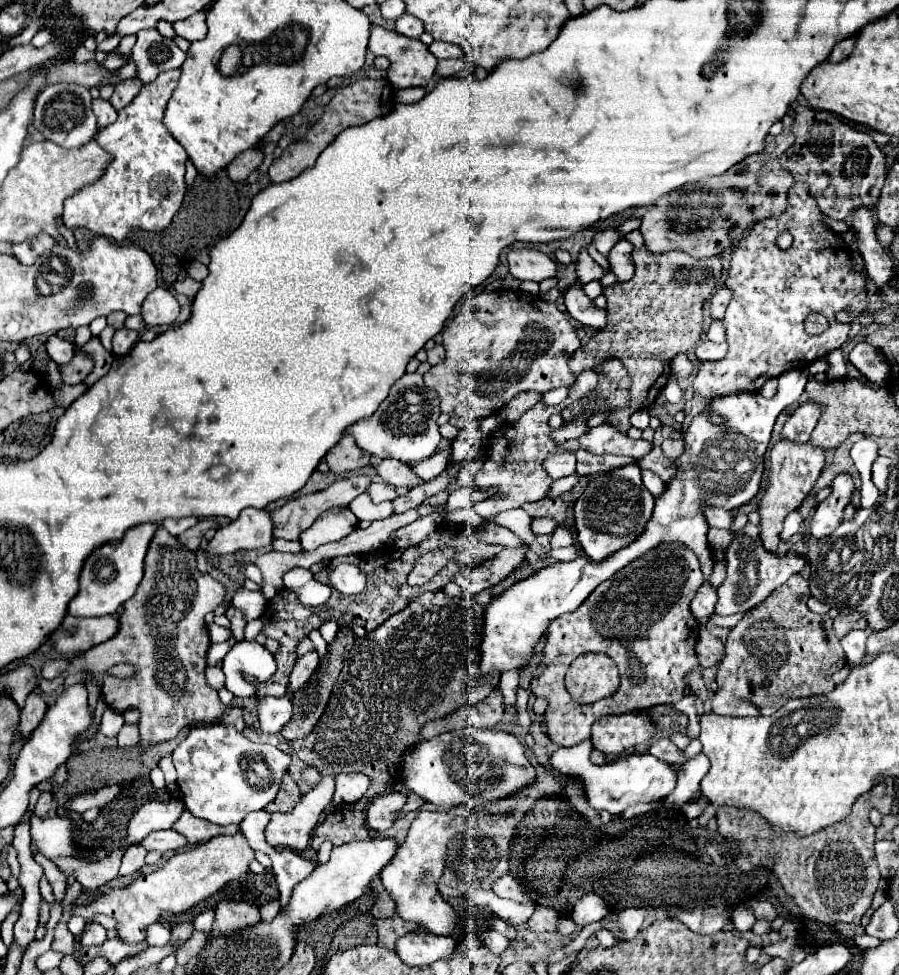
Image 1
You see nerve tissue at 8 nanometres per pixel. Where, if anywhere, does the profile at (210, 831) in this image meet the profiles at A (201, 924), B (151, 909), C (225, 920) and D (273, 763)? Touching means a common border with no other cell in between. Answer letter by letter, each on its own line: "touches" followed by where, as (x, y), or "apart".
A: apart
B: touches (210, 838)
C: apart
D: touches (204, 818)

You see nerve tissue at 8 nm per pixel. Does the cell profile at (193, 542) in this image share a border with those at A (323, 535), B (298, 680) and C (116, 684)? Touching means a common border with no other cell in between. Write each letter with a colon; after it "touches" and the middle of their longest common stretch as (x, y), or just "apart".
A: apart
B: apart
C: touches (184, 544)

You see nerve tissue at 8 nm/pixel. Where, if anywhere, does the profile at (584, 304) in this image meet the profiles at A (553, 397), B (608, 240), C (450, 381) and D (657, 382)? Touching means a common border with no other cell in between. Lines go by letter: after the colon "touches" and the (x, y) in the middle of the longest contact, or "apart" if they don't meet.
A: apart
B: apart
C: touches (570, 318)
D: touches (606, 324)

